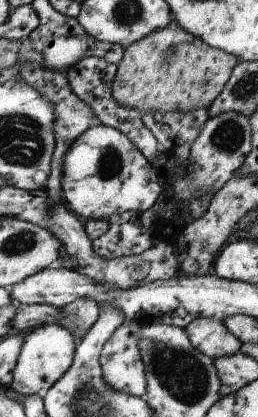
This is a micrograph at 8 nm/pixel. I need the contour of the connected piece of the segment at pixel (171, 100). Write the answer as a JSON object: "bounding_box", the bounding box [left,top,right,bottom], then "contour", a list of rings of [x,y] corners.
{"bounding_box":[113,19,239,113],"contour":[[[174,19],[165,29],[159,29],[126,48],[118,65],[113,95],[119,105],[142,113],[209,109],[226,88],[239,63],[238,57],[211,47]]]}

